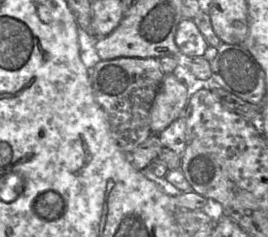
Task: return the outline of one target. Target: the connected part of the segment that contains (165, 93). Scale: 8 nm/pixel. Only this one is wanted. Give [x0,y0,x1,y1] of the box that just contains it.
[150,73,188,135]

